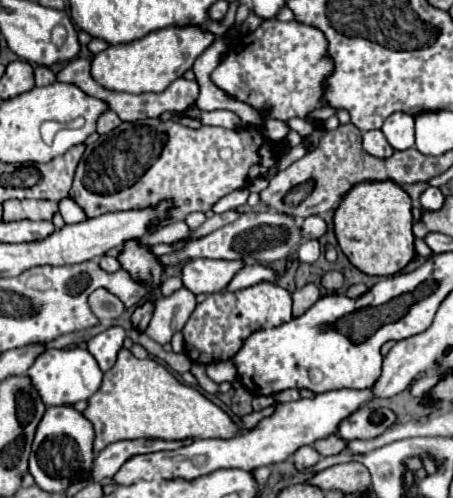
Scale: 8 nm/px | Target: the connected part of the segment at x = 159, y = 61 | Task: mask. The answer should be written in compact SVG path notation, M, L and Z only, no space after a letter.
M170 26L156 32L146 34L140 40L108 46L98 52L92 60L90 74L92 78L110 92L130 92L130 94L146 94L146 92L164 92L176 78L180 78L186 70L192 68L194 60L214 42L210 32L204 32L198 26Z

